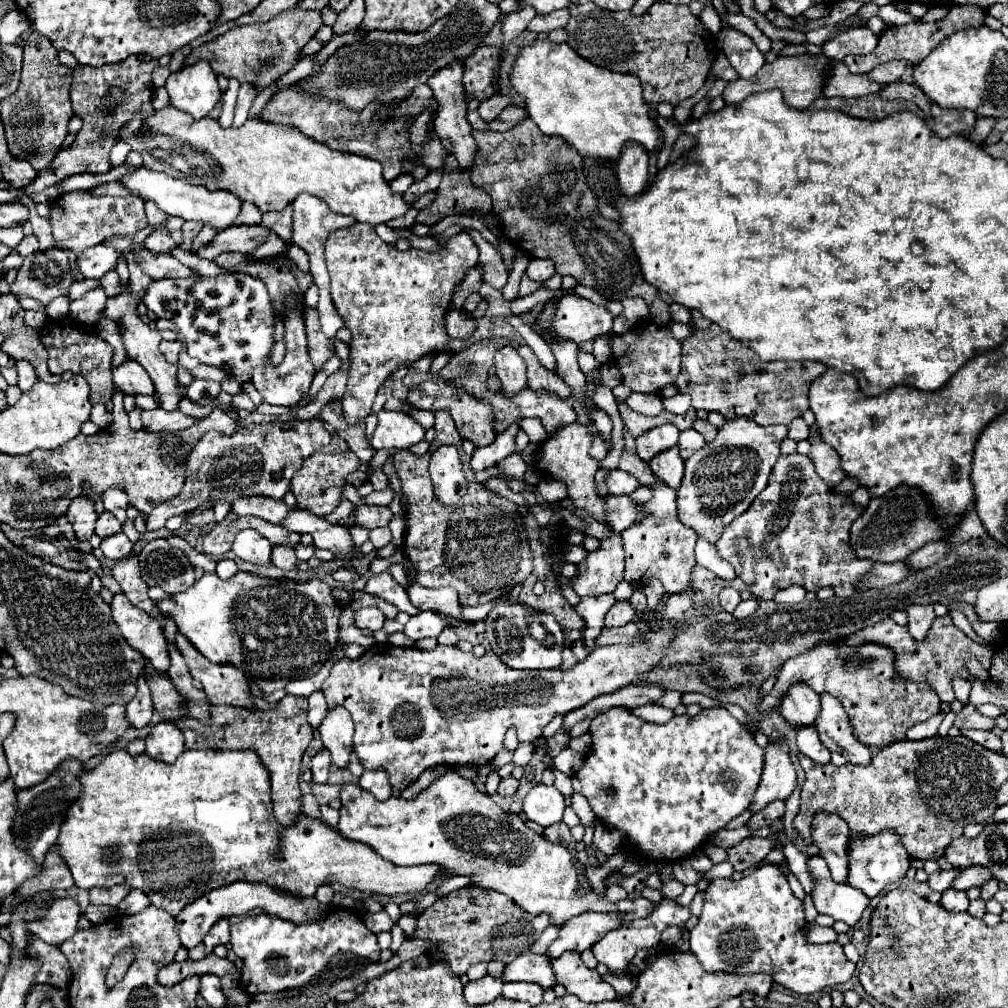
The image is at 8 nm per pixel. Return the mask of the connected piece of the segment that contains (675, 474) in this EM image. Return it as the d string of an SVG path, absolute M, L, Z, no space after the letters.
M679 445L667 449L665 453L657 453L649 461L653 473L673 489L679 489L683 479L683 459L679 455Z

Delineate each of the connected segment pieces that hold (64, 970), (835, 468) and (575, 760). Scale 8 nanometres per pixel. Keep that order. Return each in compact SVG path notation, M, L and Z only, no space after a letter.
M33 935L29 951L37 953L43 961L43 967L41 967L35 983L49 983L49 985L67 989L67 985L71 981L71 969L69 969L67 957L59 951L59 947L47 945L47 943L39 941L39 937Z
M823 441L811 445L809 459L815 463L815 471L819 473L819 477L823 477L823 481L833 487L847 477L839 465L839 453L835 453L835 449L831 449L831 445Z
M565 747L557 757L553 757L553 763L559 771L563 773L573 773L573 771L579 771L581 765L583 765L583 753L575 753L571 751L569 747Z

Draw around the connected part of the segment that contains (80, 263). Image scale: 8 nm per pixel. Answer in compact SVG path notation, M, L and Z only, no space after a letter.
M93 245L91 249L85 249L83 253L77 255L77 269L85 279L101 279L103 273L115 269L117 265L117 255L121 251L109 249L103 245Z

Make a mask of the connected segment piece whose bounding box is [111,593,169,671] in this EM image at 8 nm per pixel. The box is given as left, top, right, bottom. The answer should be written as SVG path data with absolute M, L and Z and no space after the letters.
M125 593L113 595L111 601L113 619L121 629L121 635L127 639L131 647L135 647L139 653L143 653L155 669L167 671L169 669L169 655L167 645L163 637L161 625L141 609L137 609Z

